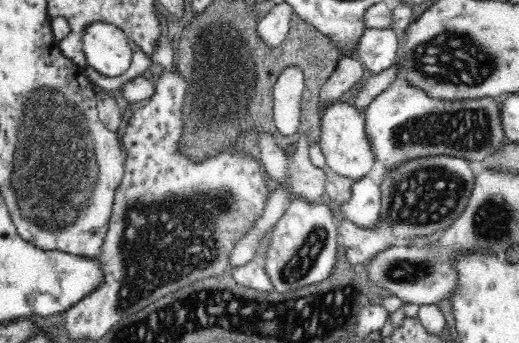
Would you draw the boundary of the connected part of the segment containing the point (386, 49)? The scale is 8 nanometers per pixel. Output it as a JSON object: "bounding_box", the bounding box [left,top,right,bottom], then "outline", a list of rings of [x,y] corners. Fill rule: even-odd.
{"bounding_box":[358,29,400,74],"outline":[[[367,29],[361,39],[358,56],[370,74],[379,74],[397,60],[400,35],[395,29]]]}

